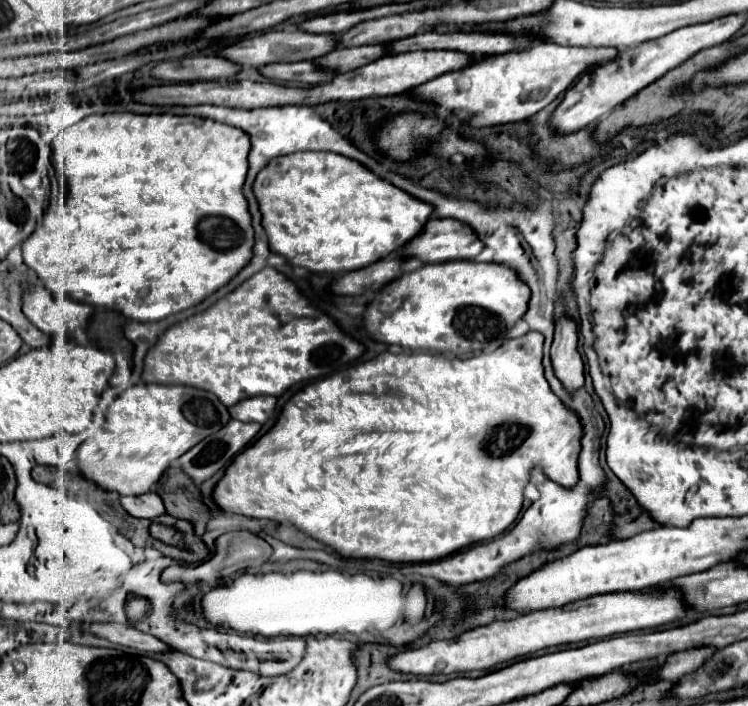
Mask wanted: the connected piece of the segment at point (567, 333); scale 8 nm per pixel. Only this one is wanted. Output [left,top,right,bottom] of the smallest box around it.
[551,301,583,393]

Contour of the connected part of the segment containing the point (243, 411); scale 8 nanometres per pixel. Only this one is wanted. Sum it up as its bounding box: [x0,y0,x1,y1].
[229,397,277,423]

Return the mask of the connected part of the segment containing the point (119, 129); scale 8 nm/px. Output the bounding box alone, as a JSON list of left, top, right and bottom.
[21,111,253,323]

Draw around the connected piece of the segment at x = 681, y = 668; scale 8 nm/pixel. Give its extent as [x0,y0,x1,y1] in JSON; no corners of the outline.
[657,647,713,681]

